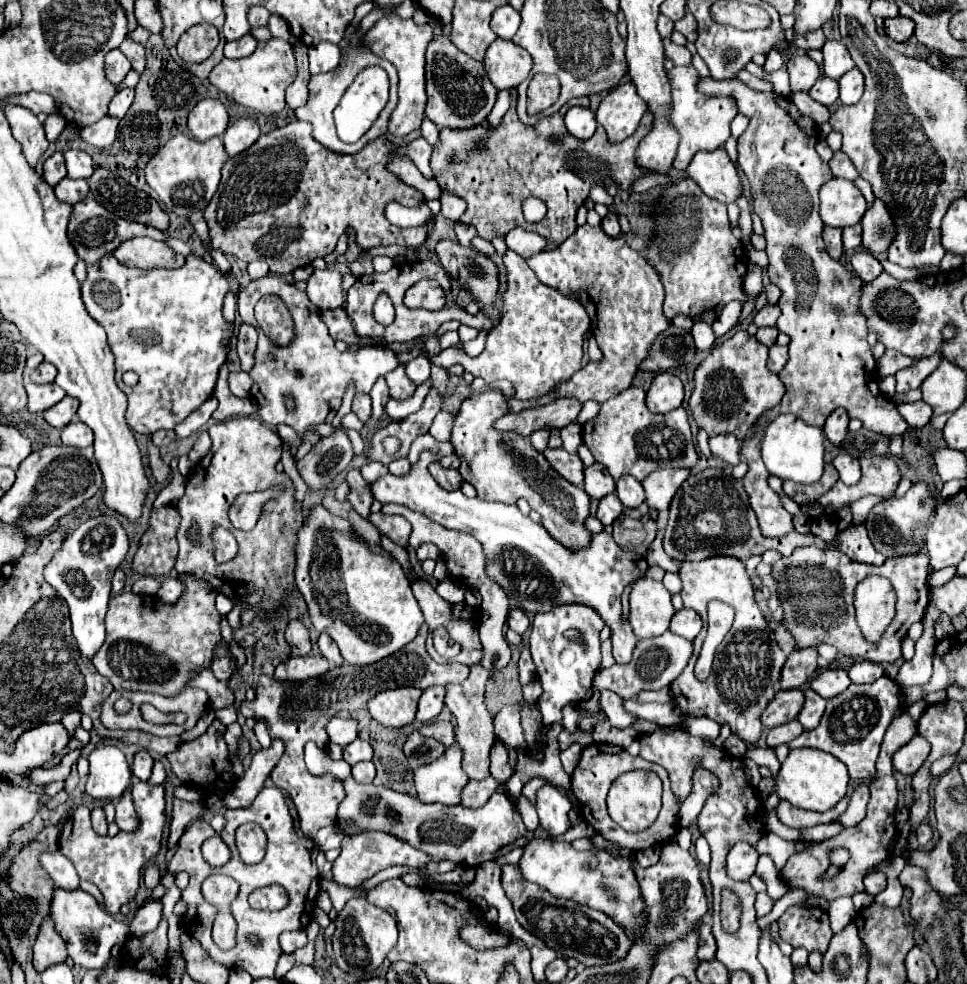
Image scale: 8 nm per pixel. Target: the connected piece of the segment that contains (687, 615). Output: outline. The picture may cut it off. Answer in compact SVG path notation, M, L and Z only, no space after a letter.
M688 608L674 612L672 622L670 622L670 630L688 640L694 640L698 636L700 628L702 628L702 618L694 610L688 610Z

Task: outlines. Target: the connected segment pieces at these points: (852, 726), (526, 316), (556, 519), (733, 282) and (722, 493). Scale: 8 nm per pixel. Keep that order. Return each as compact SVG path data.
M888 676L878 678L872 684L850 684L842 694L828 700L820 726L810 732L802 732L800 738L788 742L788 748L818 748L824 750L848 766L852 782L870 782L876 778L876 758L882 738L894 720L900 704L902 688Z
M506 250L504 264L508 270L508 292L504 294L502 304L504 316L500 324L488 332L482 354L470 358L460 348L448 348L430 360L442 368L458 362L466 372L486 380L488 384L508 380L514 388L516 400L538 400L548 394L554 384L572 378L572 374L582 368L582 342L584 334L590 330L590 322L578 298L540 284L536 274L532 274L514 250Z
M482 392L468 396L458 416L454 418L452 442L456 446L456 454L462 460L460 474L466 482L470 482L480 500L516 504L518 498L528 500L532 510L536 510L542 518L542 526L550 532L550 536L566 546L568 550L580 550L590 546L592 532L586 528L586 518L590 516L590 498L588 494L560 478L548 464L542 452L530 446L528 438L522 438L514 432L500 434L492 428L492 422L506 414L506 402L500 392Z
M690 178L668 188L658 206L658 232L648 248L648 262L666 290L664 314L668 318L686 314L712 324L726 302L748 300L744 290L746 248L740 238L730 232L726 206L708 198Z
M708 468L700 474L688 476L688 480L682 484L672 500L664 534L666 554L678 562L702 560L712 554L732 554L740 560L748 560L750 556L760 556L770 548L778 550L782 556L788 556L792 554L792 550L812 544L816 544L812 532L800 534L792 530L784 538L764 538L760 534L756 514L750 508L748 494L742 482L732 478L730 474L724 474L722 468Z

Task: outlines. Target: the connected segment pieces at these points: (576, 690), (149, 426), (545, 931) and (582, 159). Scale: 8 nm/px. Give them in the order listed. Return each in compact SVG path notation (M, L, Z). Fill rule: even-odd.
M556 606L548 614L536 614L530 632L530 652L538 670L538 678L542 682L544 694L538 698L538 708L542 712L544 724L554 724L562 720L562 706L576 704L582 700L586 690L592 686L592 678L600 668L600 630L604 628L604 620L590 606ZM568 628L578 628L584 634L588 648L584 650L580 644L568 640L564 632Z
M106 254L100 262L88 266L88 278L82 282L82 300L88 314L108 334L110 350L116 356L116 384L128 396L126 422L134 432L152 434L162 428L174 430L178 422L212 396L218 370L228 360L228 346L224 346L224 342L234 336L234 324L222 314L222 302L228 292L230 284L226 274L194 254L176 270L126 268L112 254ZM126 370L134 370L140 376L140 382L134 388L128 388L122 382Z
M514 864L502 866L502 886L514 906L518 922L530 934L536 934L552 950L556 950L558 956L574 958L586 966L608 964L608 962L616 962L626 956L626 952L630 948L630 940L628 940L624 928L616 926L616 922L612 922L612 918L608 918L608 914L602 914L588 906L584 912L584 906L574 904L570 900L556 898L556 896L548 894L548 890L534 886L532 882L520 880L520 870Z
M589 97L569 100L556 114L542 118L536 126L522 124L512 104L502 124L492 132L488 124L474 126L472 130L440 130L440 142L434 146L430 166L442 190L454 192L468 202L468 210L460 222L472 224L484 240L492 240L494 234L504 236L508 230L522 226L544 236L552 246L558 246L576 230L576 212L588 198L592 186L614 184L628 190L642 176L642 170L634 162L634 150L640 138L652 130L652 114L648 112L640 120L638 130L620 144L608 142L602 126L596 128L590 140L582 142L564 128L564 116L573 106L589 107ZM482 136L488 136L488 150L478 152L476 144ZM554 138L562 144L552 142ZM530 196L540 198L548 208L546 216L536 224L526 222L522 214L522 202Z

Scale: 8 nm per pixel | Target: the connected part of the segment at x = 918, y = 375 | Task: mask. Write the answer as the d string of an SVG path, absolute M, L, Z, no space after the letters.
M936 352L936 354L928 356L928 358L916 360L914 366L908 366L908 368L900 370L900 372L896 374L896 382L898 382L898 384L896 384L896 392L902 394L902 392L908 392L908 390L912 390L912 388L918 388L918 386L928 378L928 374L934 372L934 368L938 366L940 358L942 358L942 354Z

